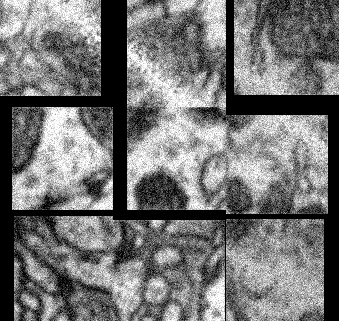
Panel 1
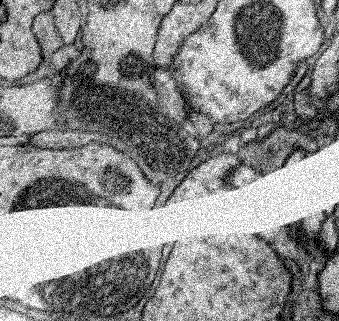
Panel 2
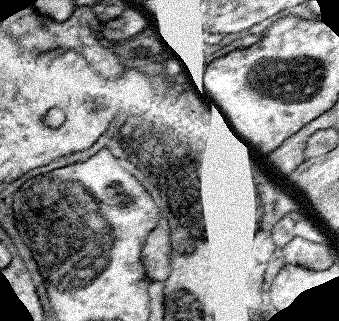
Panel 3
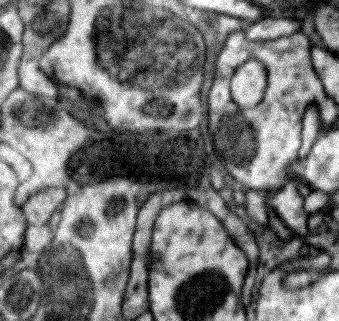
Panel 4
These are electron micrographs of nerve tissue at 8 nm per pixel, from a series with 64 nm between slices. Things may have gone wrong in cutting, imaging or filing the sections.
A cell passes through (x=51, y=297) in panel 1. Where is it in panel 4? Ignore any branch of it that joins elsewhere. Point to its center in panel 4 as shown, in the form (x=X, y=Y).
(x=286, y=203)

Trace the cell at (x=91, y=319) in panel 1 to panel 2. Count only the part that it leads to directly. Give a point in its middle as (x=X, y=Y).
(x=267, y=155)

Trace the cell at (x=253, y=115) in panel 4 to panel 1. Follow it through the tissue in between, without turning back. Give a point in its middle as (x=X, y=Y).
(x=298, y=256)

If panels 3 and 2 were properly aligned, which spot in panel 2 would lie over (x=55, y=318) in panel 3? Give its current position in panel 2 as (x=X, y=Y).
(x=17, y=298)

